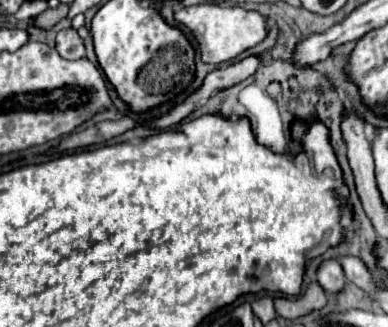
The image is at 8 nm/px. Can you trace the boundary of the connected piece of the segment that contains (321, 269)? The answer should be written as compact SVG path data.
M326 259L318 265L318 271L316 271L316 279L318 283L322 285L322 289L326 293L338 293L344 289L344 283L346 283L346 277L340 269L340 263L336 259Z

